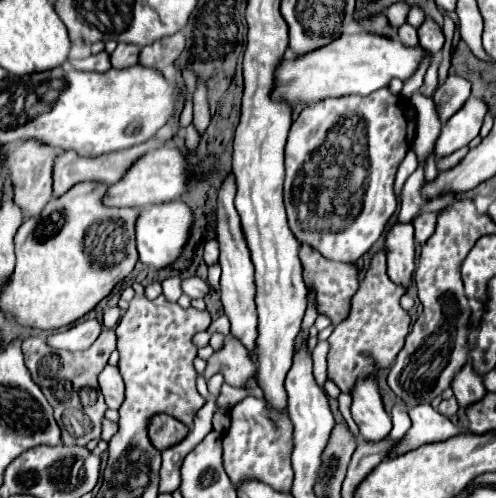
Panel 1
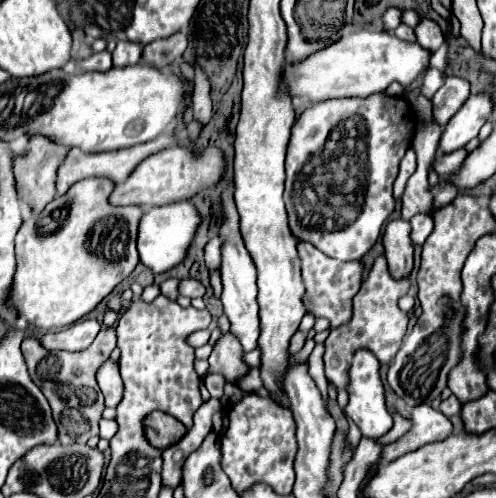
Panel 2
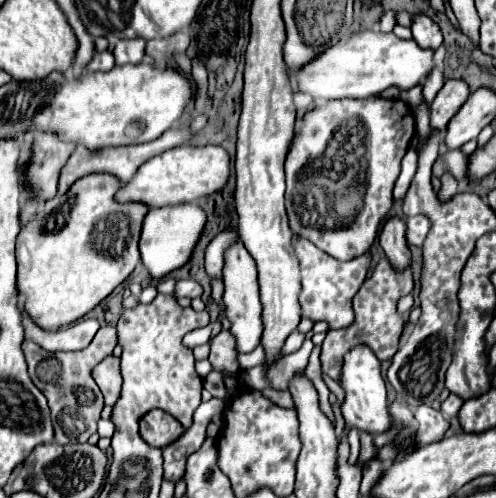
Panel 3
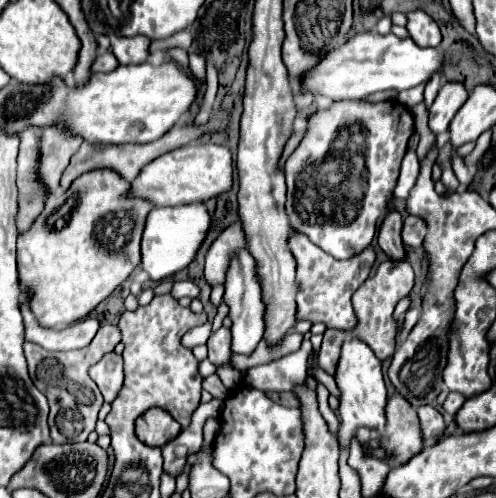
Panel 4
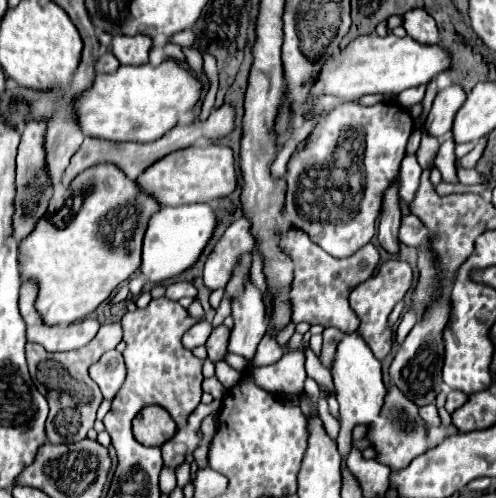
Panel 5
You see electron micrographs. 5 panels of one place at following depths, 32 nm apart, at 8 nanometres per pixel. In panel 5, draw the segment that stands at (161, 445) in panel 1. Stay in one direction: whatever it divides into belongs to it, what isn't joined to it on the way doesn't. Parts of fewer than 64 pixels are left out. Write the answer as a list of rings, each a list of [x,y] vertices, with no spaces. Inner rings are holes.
[[[148,406],[134,420],[134,436],[144,446],[162,446],[176,434],[176,422],[160,406]]]

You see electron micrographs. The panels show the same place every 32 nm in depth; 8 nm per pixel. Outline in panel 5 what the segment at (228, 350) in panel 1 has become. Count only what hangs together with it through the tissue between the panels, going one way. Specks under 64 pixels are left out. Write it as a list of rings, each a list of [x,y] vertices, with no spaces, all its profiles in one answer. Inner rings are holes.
[[[222,324],[218,328],[212,330],[206,348],[208,348],[208,360],[212,360],[214,364],[224,360],[228,354],[228,340],[230,340],[230,330]]]

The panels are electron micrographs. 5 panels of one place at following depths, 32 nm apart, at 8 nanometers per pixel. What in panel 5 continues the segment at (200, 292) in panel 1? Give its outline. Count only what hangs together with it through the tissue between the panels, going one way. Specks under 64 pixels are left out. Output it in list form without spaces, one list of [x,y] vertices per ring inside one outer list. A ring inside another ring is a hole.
[[[174,282],[174,284],[170,284],[168,290],[166,290],[166,296],[172,298],[172,300],[180,300],[180,298],[184,298],[184,296],[196,298],[196,294],[198,294],[198,290],[196,290],[196,286],[190,284],[190,282]]]

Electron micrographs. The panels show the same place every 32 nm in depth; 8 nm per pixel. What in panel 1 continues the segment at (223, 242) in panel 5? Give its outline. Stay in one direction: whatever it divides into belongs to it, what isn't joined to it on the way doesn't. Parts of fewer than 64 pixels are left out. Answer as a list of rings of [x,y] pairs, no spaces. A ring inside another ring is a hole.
[[[214,238],[204,244],[204,262],[206,262],[206,264],[218,262],[218,244],[216,244]]]

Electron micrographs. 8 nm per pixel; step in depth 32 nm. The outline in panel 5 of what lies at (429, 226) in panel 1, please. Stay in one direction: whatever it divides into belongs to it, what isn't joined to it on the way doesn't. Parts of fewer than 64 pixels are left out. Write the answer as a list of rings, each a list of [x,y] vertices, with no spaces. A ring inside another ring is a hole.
[[[408,214],[406,218],[402,218],[402,226],[400,226],[400,242],[406,246],[414,246],[418,248],[422,244],[422,240],[426,238],[428,230],[426,226],[420,222],[418,216]]]

